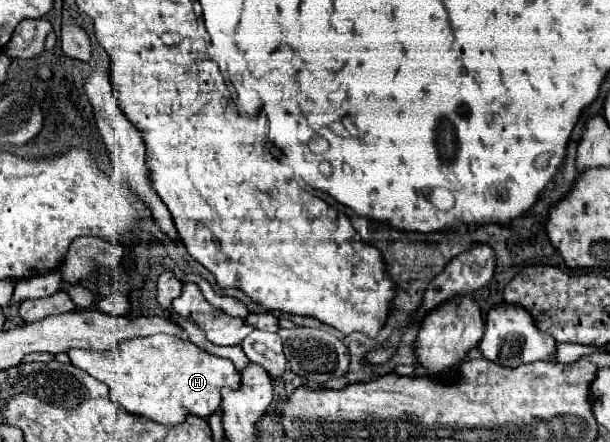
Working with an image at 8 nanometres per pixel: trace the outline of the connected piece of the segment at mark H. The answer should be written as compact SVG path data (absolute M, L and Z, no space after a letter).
M150 335L130 339L110 351L68 349L72 365L110 387L110 397L128 413L144 415L160 423L180 423L188 413L208 419L220 407L220 389L240 387L240 373L224 357L210 355L192 341L174 335Z

